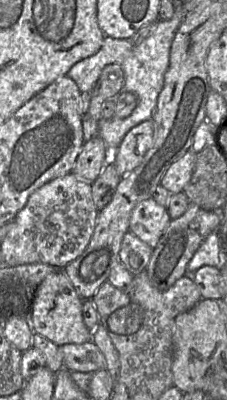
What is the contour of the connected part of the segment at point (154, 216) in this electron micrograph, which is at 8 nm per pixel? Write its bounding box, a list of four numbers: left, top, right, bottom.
[129,198,171,248]

